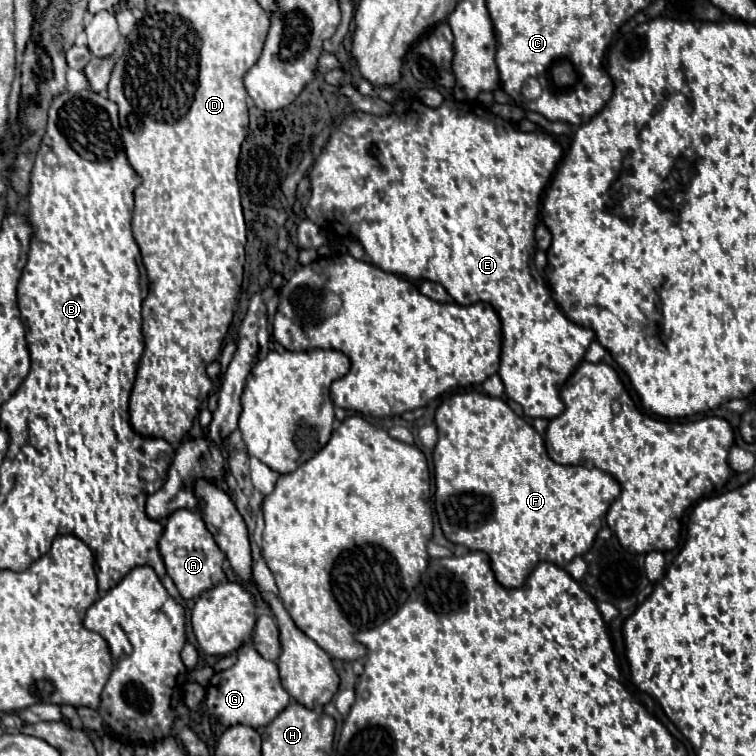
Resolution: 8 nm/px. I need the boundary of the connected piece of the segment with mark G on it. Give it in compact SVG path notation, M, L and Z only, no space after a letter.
M251 645L237 649L237 663L225 671L219 671L211 677L205 689L205 705L209 699L209 713L219 719L225 727L231 725L249 725L253 729L265 727L271 723L287 705L289 693L283 689L277 665L263 659Z

